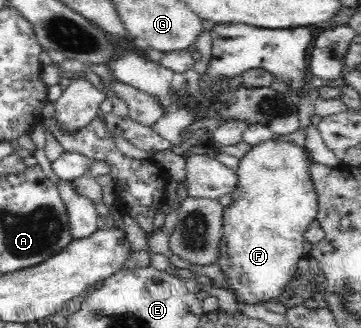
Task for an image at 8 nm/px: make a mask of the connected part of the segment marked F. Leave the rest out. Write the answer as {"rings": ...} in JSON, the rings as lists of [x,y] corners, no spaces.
{"rings":[[[277,137],[250,147],[239,161],[238,183],[231,193],[231,204],[224,208],[224,235],[216,258],[239,308],[243,304],[262,305],[281,296],[283,288],[295,279],[297,262],[306,257],[304,234],[319,212],[308,173],[311,161],[304,146]]]}

